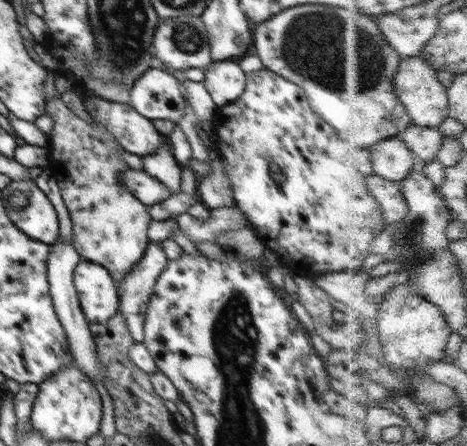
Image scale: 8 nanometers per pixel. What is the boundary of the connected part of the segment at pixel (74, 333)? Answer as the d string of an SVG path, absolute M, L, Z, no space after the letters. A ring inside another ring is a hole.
M60 235L53 244L49 244L47 277L50 285L50 296L59 323L63 326L63 331L68 341L68 349L74 357L75 364L89 378L93 378L95 382L103 384L103 375L101 375L103 367L101 367L101 361L97 359L98 353L94 344L93 334L90 332L89 322L85 319L74 286L74 271L81 260L83 258L75 250L72 242L63 242Z

